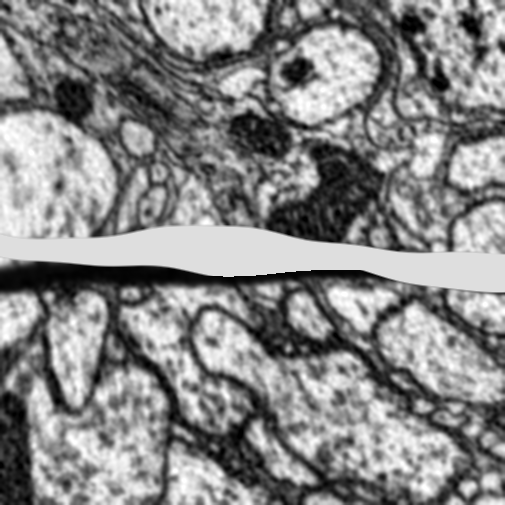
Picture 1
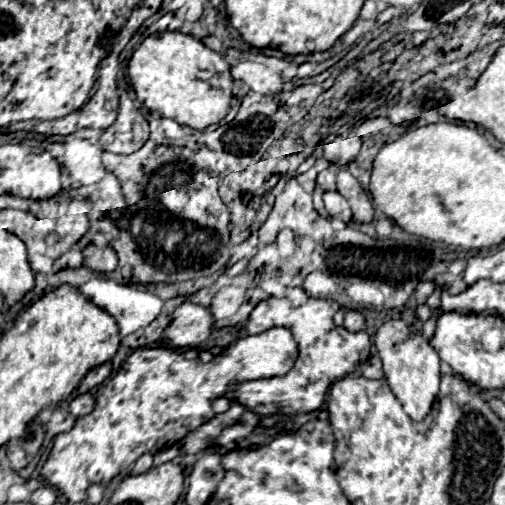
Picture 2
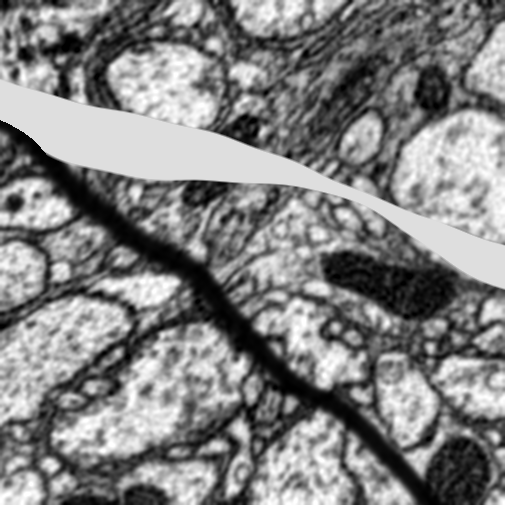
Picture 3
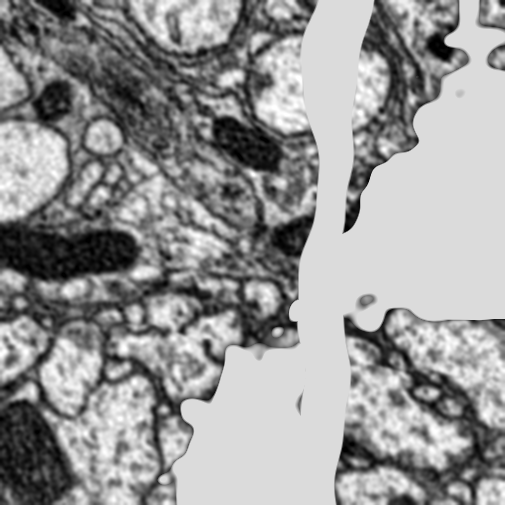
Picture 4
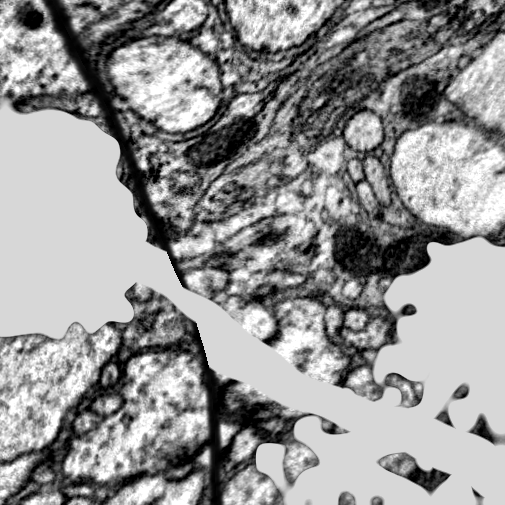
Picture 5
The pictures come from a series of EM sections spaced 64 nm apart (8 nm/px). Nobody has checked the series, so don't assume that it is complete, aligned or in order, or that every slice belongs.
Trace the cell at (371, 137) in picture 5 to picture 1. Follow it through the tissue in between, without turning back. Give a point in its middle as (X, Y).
(139, 139)

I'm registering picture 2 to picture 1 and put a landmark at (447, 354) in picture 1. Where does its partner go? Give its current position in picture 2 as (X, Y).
(48, 340)

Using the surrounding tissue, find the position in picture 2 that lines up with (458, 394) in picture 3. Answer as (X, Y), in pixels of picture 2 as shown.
(456, 358)

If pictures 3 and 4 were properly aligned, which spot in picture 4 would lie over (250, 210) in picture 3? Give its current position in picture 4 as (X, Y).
(203, 184)

